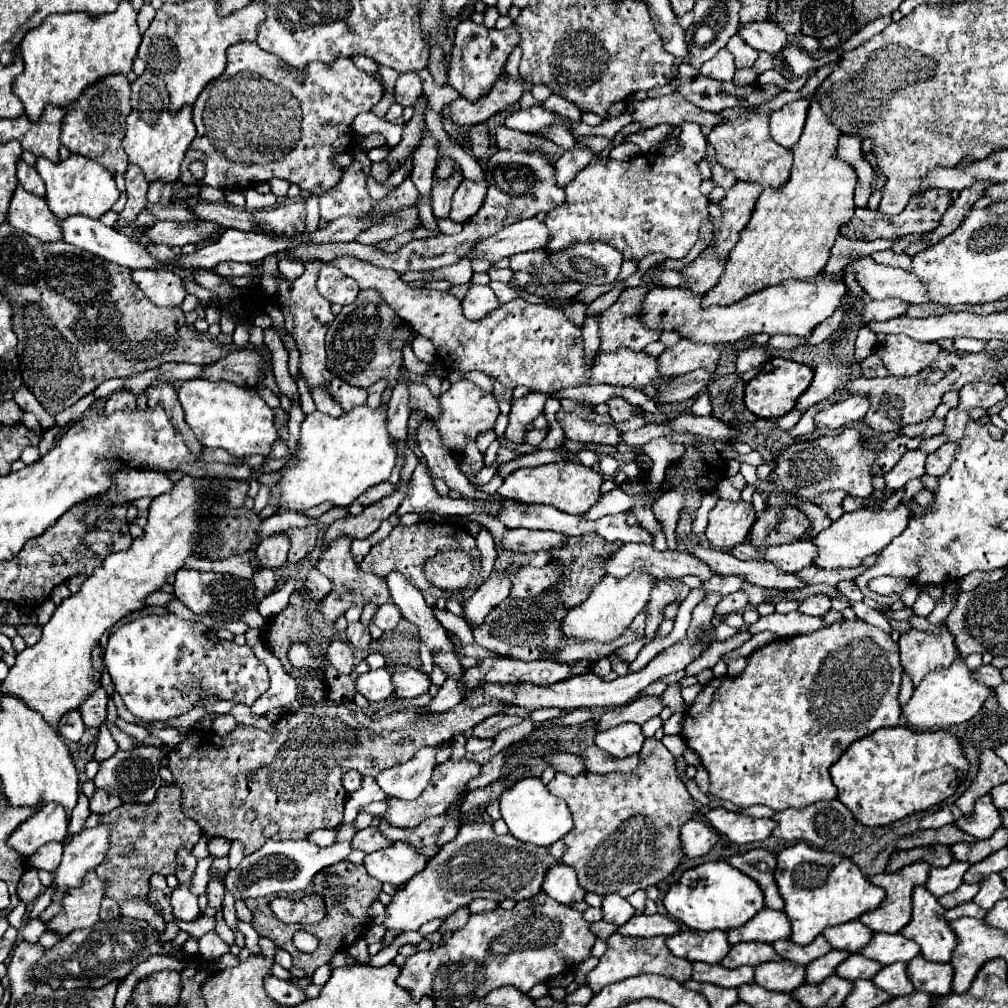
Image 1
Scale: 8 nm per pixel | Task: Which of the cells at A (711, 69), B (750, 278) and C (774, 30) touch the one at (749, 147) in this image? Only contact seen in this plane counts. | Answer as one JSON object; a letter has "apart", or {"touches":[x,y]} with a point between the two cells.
{"A":"apart","B":{"touches":[788,175]},"C":"apart"}

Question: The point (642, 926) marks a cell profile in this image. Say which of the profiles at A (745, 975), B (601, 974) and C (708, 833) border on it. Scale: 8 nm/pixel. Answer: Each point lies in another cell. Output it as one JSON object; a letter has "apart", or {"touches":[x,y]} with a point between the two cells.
{"A":"apart","B":{"touches":[641,936]},"C":"apart"}

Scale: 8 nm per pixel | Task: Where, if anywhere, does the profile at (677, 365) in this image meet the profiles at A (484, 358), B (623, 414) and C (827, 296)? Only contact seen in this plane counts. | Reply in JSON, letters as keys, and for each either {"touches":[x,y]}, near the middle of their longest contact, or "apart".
{"A":{"touches":[662,371]},"B":"apart","C":{"touches":[701,342]}}

